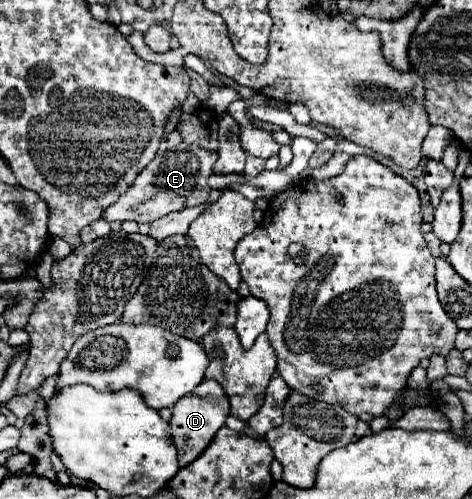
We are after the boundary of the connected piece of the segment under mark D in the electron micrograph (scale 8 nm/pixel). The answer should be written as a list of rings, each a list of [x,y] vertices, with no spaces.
[[[203,380],[197,388],[195,394],[183,396],[175,406],[173,406],[173,418],[171,418],[171,436],[179,452],[179,466],[187,466],[193,462],[203,448],[211,442],[215,432],[225,424],[225,418],[229,416],[229,398],[225,390],[219,386],[215,380]]]

